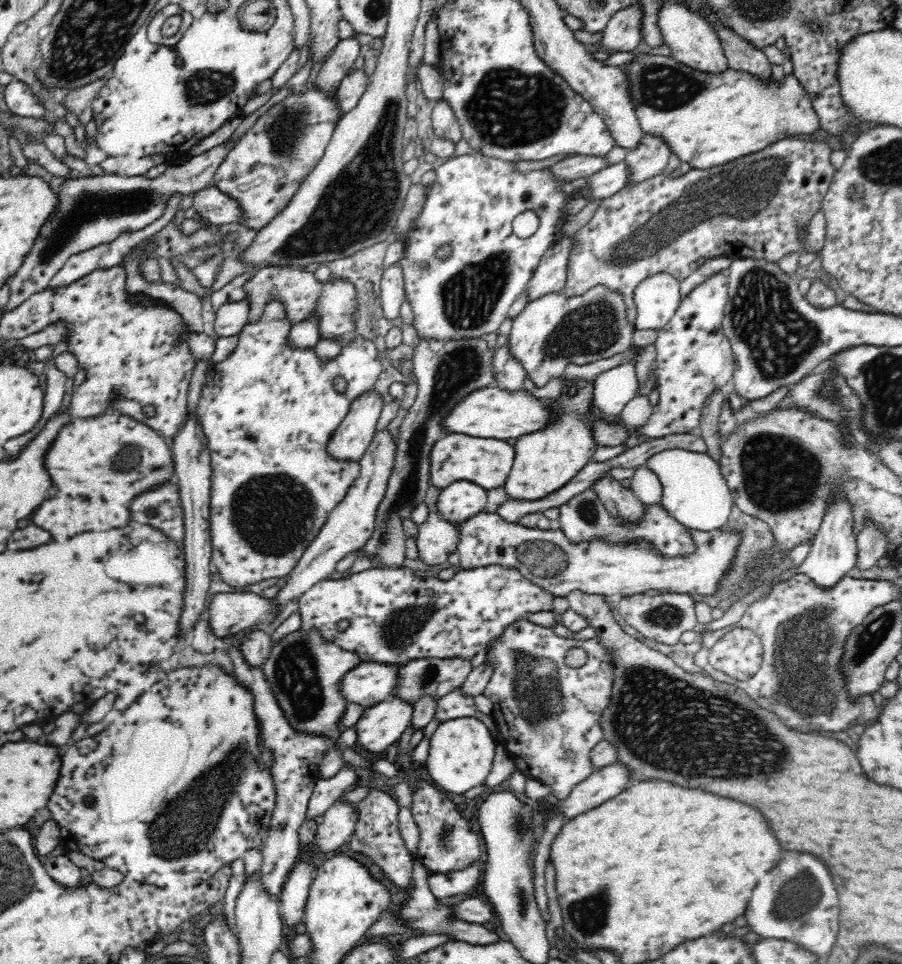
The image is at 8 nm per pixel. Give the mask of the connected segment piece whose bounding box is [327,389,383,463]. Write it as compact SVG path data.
M371 391L359 396L327 443L327 454L336 461L359 462L366 454L382 412L380 393Z

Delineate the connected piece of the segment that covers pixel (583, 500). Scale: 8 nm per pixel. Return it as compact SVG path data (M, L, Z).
M586 489L562 504L559 507L559 518L556 523L572 545L575 545L575 542L590 542L592 539L600 539L610 545L648 545L662 559L687 557L695 551L695 540L691 530L671 518L660 504L645 505L645 512L636 524L622 519L618 521L608 513L592 489Z

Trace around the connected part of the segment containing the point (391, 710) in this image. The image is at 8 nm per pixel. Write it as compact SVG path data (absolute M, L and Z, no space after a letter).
M400 699L380 701L366 708L352 727L356 733L354 748L368 754L386 750L390 744L397 742L400 734L408 728L412 710L412 705Z

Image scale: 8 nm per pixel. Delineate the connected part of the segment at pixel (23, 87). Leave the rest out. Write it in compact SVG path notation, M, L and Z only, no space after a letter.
M13 80L4 89L4 102L13 115L40 119L44 114L43 106L39 104L26 83Z

